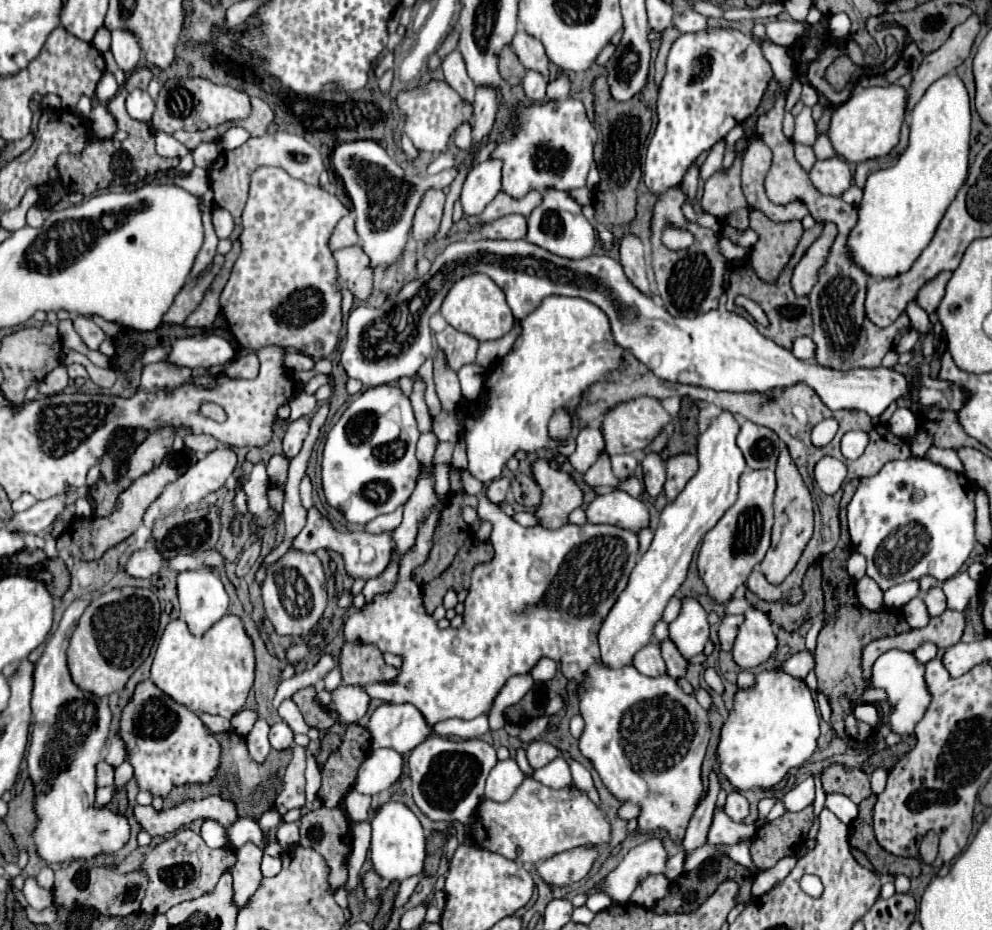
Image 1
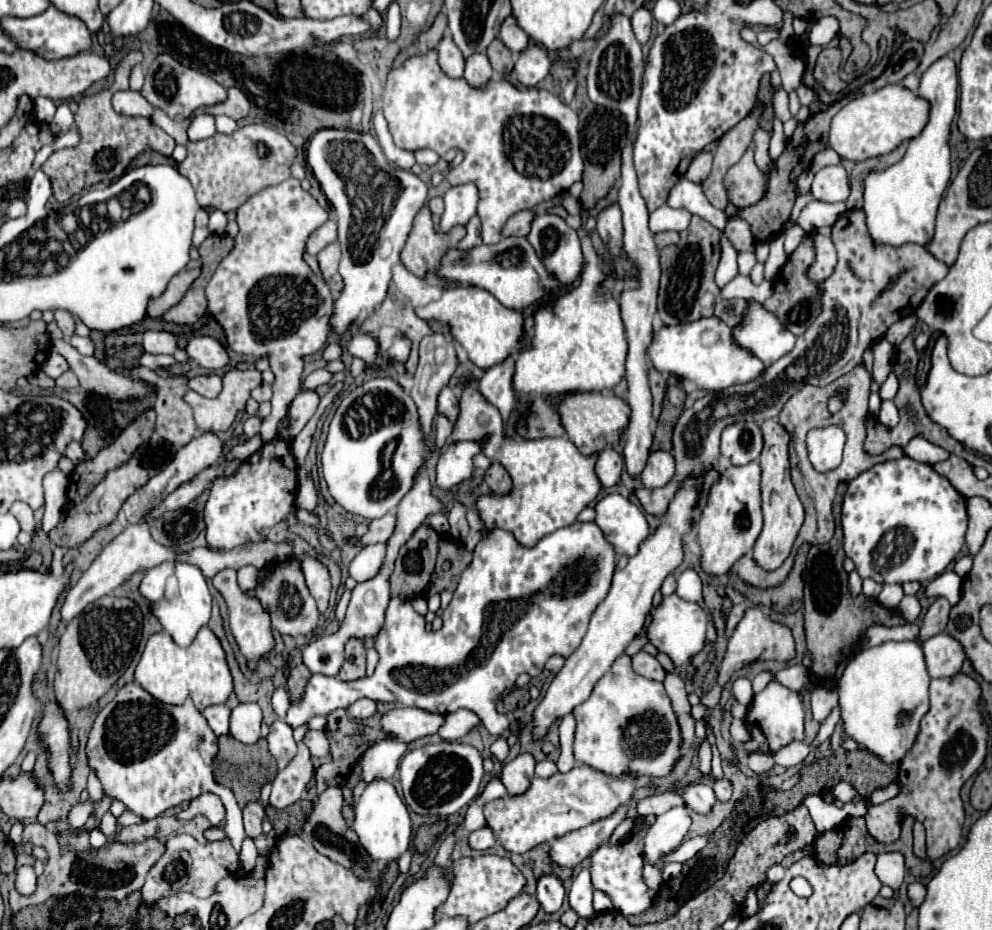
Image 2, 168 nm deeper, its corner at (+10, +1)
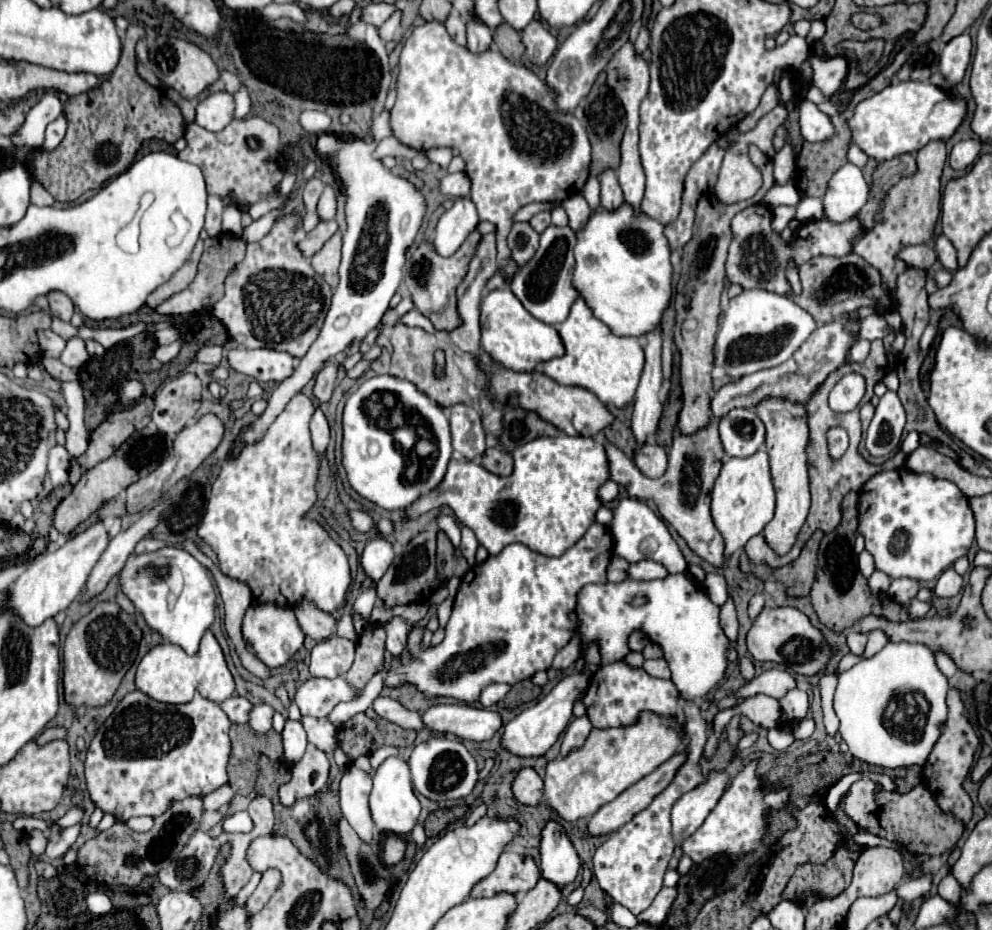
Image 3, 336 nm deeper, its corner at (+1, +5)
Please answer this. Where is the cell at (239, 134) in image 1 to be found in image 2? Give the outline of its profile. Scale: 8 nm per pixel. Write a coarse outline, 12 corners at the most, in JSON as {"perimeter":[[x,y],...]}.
{"perimeter":[[217,117],[217,131],[229,135],[237,129],[231,117]]}

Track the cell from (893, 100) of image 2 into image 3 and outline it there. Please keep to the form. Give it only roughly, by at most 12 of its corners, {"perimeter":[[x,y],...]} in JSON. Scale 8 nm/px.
{"perimeter":[[926,81],[860,101],[852,143],[876,161],[950,139],[966,103]]}

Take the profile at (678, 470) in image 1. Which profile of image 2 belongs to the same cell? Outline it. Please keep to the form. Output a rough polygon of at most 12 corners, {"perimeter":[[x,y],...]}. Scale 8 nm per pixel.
{"perimeter":[[649,455],[641,483],[647,489],[663,487],[675,475],[673,455]]}

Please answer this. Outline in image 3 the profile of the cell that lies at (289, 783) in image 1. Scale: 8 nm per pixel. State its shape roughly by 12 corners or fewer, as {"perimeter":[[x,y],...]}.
{"perimeter":[[308,745],[280,801],[318,793],[328,781],[326,753]]}

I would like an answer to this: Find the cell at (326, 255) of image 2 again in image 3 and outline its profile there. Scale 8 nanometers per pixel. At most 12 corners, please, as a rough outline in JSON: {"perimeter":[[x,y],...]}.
{"perimeter":[[336,233],[312,257],[324,281],[338,287],[342,235]]}

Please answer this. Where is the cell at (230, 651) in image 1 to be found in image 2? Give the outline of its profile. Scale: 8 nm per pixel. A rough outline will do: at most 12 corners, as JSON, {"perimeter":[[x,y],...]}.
{"perimeter":[[209,627],[185,649],[151,635],[135,683],[169,705],[225,703],[233,679]]}

